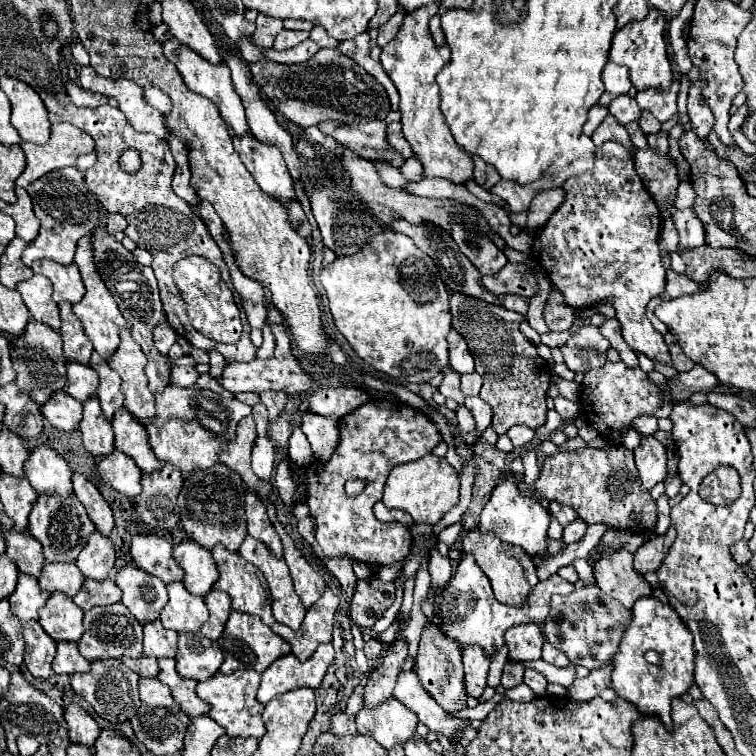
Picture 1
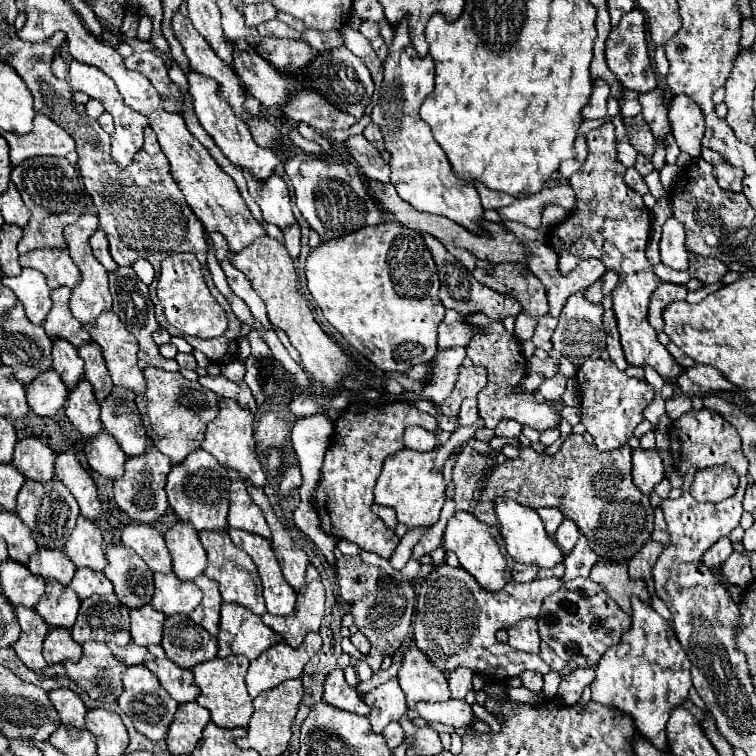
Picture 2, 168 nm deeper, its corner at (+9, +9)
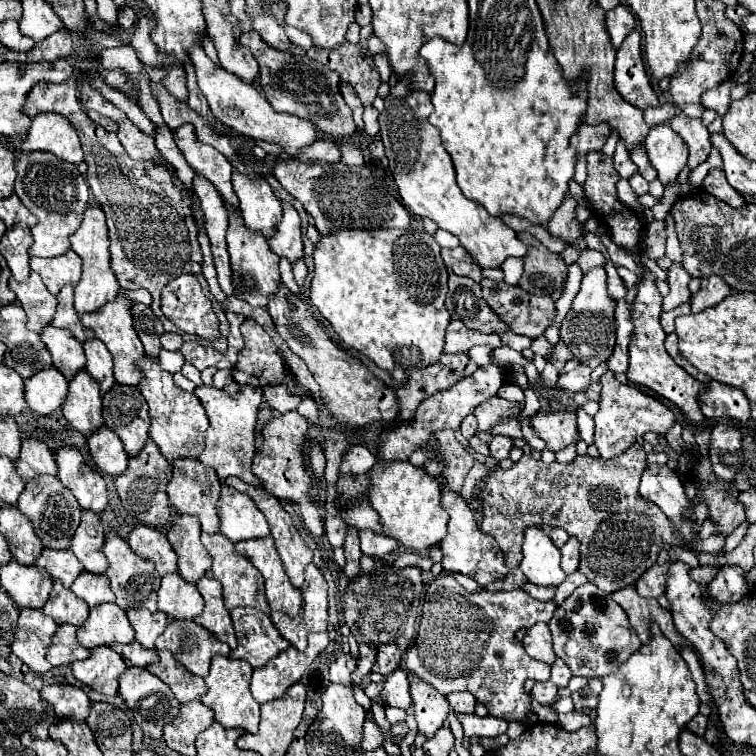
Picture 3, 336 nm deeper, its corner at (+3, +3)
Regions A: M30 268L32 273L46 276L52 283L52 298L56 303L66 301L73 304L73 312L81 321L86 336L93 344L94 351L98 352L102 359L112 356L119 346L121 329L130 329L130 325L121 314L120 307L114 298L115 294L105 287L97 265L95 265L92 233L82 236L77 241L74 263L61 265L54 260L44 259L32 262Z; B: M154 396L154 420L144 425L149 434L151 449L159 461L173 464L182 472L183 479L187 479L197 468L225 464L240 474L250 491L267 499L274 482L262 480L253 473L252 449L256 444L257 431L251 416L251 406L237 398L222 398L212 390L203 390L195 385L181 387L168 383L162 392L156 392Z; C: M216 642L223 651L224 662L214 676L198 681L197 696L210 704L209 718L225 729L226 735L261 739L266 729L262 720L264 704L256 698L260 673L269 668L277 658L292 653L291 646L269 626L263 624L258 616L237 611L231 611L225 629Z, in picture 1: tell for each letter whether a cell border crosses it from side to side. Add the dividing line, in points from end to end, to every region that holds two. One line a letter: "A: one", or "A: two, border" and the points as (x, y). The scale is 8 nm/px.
A: two, border (74, 262), (80, 273), (85, 292), (73, 304)
B: two, border (250, 415), (243, 417), (236, 424), (235, 435), (217, 454), (219, 462)
C: two, border (219, 671), (231, 673), (239, 668), (251, 668), (259, 673)

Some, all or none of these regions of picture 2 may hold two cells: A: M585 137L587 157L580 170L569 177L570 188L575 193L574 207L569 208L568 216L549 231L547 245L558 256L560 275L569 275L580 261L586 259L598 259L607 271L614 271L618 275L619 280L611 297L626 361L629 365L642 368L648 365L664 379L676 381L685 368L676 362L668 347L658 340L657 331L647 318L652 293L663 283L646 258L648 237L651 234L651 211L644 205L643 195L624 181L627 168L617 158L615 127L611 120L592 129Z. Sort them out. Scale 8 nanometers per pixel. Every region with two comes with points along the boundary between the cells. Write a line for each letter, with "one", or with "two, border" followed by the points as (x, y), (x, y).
A: one

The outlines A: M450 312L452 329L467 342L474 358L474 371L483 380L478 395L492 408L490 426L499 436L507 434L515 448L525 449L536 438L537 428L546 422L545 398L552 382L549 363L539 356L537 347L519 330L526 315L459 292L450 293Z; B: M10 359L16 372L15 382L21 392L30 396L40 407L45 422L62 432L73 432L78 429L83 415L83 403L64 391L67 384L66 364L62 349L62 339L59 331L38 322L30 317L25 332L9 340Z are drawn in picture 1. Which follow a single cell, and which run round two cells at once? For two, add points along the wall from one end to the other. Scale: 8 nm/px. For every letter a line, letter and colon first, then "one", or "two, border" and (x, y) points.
A: two, border (536, 430), (528, 425), (516, 424), (506, 433)
B: two, border (63, 389), (58, 390), (40, 407)

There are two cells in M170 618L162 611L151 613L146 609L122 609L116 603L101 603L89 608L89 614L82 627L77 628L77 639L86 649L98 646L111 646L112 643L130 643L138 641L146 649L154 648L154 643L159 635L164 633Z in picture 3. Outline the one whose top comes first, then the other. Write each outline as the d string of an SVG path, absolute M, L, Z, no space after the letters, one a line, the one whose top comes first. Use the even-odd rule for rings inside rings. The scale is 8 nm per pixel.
M101 603L89 608L89 614L82 627L77 628L77 639L86 649L111 646L112 643L135 641L135 631L125 609L116 603Z
M128 609L126 611L130 625L135 631L135 641L146 649L154 648L154 643L159 635L164 633L170 620L162 611L151 613L146 609Z

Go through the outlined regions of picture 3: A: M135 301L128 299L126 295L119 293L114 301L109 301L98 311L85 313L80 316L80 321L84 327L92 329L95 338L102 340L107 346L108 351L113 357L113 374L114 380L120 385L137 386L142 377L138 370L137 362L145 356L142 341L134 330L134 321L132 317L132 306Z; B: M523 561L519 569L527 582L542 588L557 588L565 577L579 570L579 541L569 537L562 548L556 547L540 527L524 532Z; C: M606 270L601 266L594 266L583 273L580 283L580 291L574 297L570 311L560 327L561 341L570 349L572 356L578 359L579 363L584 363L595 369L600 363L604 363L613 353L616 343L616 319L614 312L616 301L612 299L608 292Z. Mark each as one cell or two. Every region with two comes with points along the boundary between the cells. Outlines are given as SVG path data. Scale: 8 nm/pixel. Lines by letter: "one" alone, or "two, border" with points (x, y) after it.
A: one
B: two, border (559, 548), (561, 569), (567, 575)
C: one

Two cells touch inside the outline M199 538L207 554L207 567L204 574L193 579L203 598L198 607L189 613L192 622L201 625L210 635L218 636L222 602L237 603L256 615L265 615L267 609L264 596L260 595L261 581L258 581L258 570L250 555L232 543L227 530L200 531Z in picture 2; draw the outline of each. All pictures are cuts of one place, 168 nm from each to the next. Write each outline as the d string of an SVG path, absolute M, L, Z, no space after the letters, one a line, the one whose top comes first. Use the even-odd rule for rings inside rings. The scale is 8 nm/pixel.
M227 530L200 531L199 538L207 554L204 575L218 583L223 602L237 603L256 615L265 615L267 609L264 596L260 595L261 581L258 581L258 570L250 555L232 543Z
M202 574L193 579L193 582L202 591L201 603L189 613L192 622L201 625L210 635L218 636L222 597L216 581Z

